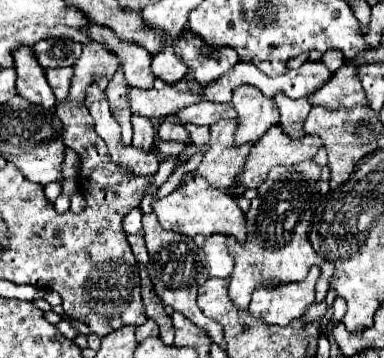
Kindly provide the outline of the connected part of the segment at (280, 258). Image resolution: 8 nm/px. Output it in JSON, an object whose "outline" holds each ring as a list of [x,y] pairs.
{"outline":[[[313,161],[297,163],[291,167],[275,167],[257,187],[257,197],[251,201],[249,213],[253,223],[265,223],[265,237],[245,245],[237,243],[237,239],[227,239],[227,251],[235,261],[229,279],[229,299],[239,309],[247,309],[257,287],[299,283],[303,277],[307,277],[311,265],[319,263],[319,257],[307,237],[311,223],[311,199],[317,191],[319,171],[321,167]]]}

